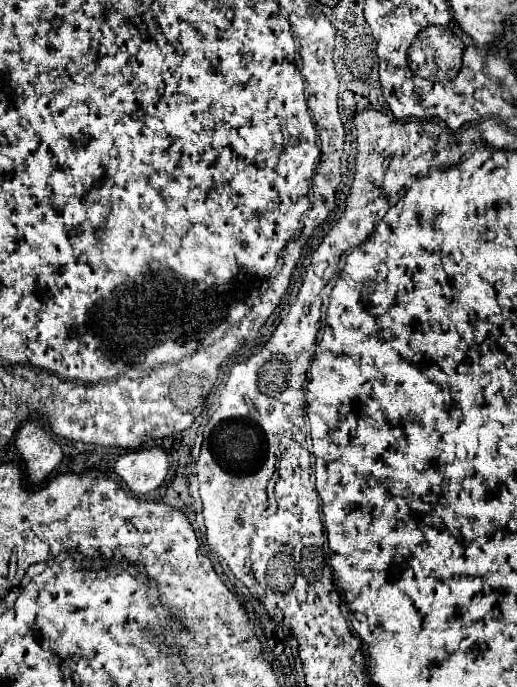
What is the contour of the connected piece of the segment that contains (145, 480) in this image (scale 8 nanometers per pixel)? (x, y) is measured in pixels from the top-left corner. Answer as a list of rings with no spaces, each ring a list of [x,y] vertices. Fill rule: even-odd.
[[[160,447],[126,453],[116,461],[114,471],[132,493],[146,495],[164,481],[168,473],[168,455]]]

